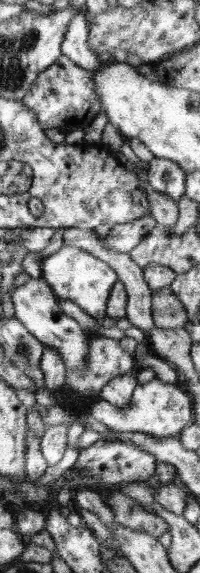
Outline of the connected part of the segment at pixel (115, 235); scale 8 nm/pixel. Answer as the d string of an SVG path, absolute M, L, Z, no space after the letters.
M151 214L143 216L135 222L127 222L127 224L117 224L103 239L103 244L109 248L109 251L129 255L133 248L141 242L141 239L151 233L153 228L157 226L155 218Z

